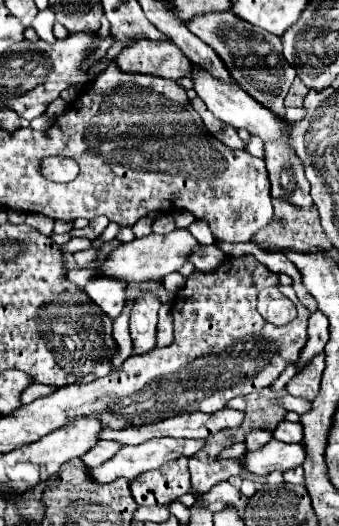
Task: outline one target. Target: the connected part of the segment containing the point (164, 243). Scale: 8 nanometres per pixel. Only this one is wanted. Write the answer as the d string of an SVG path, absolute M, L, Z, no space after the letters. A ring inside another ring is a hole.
M174 230L170 234L158 236L150 234L146 238L136 238L128 244L120 244L110 252L110 256L96 268L96 272L104 278L118 278L122 282L146 282L146 280L162 280L170 272L178 272L182 264L188 260L188 254L192 248L196 248L198 242L188 230Z

